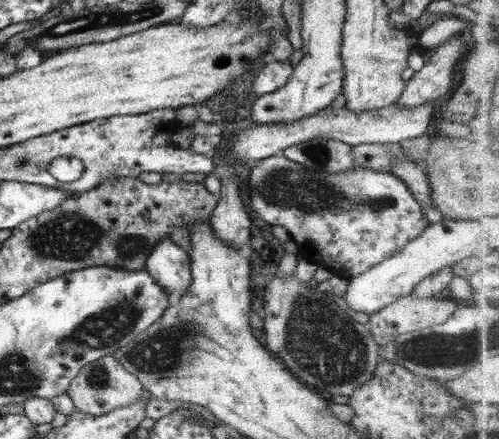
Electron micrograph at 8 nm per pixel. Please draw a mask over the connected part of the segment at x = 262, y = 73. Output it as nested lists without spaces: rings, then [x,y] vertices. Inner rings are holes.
[[[267,56],[265,64],[253,71],[253,92],[267,95],[287,84],[294,65],[290,60],[279,61]]]

